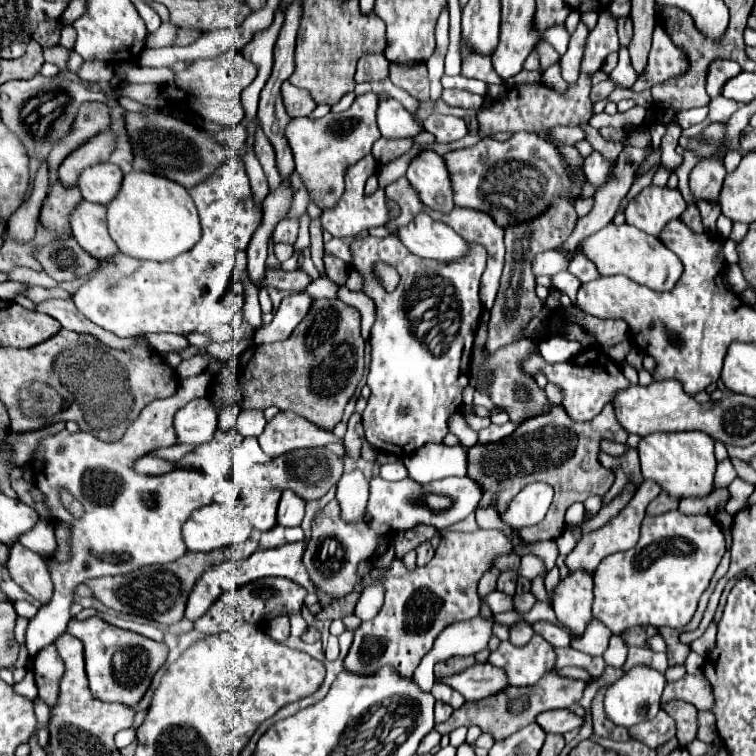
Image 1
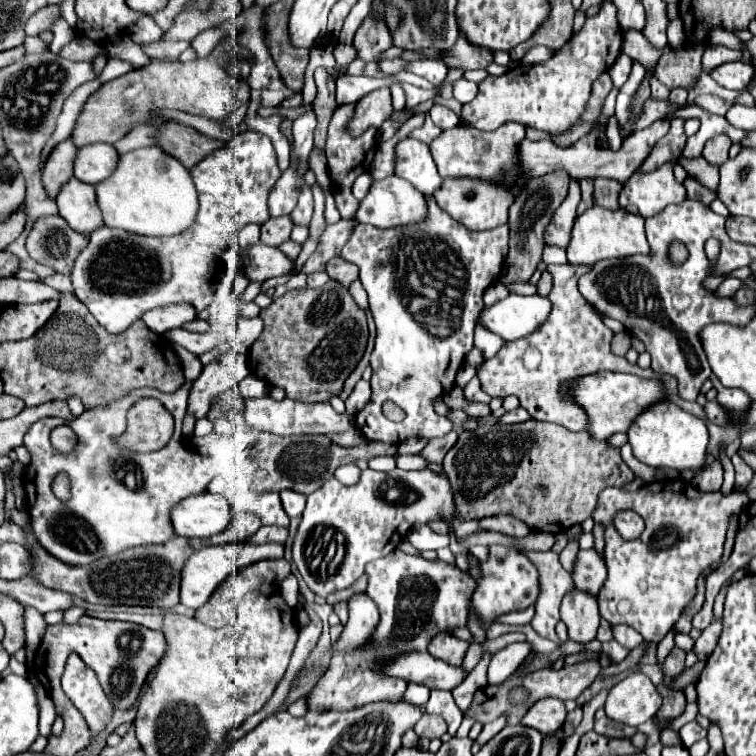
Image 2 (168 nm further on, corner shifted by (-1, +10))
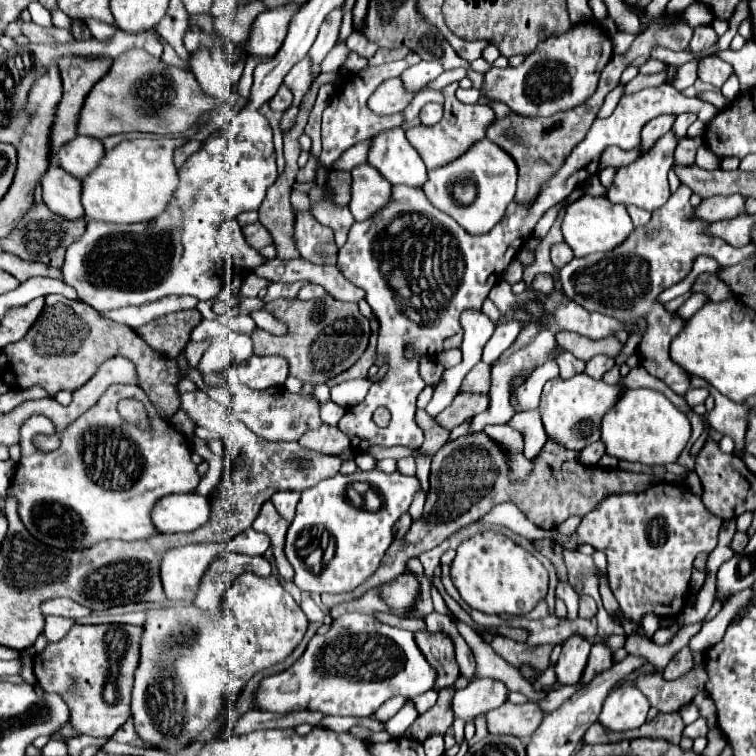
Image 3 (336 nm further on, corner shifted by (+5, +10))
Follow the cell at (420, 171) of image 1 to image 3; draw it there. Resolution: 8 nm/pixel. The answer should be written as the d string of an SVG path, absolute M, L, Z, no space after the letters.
M401 127L381 131L371 139L367 163L375 167L391 185L403 183L421 187L427 177L425 163L407 143L405 131Z

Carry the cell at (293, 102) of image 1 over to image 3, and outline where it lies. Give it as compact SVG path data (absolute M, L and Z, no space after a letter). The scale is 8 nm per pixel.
M281 85L279 93L275 93L275 97L269 101L269 105L271 105L273 111L281 111L283 113L285 109L291 107L291 101L293 101L293 93L287 89L287 85Z

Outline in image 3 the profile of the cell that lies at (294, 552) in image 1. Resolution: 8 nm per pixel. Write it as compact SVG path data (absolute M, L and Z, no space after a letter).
M193 543L165 551L159 563L159 575L167 599L193 601L205 569L209 567L209 563L215 561L221 549L223 547L219 543Z

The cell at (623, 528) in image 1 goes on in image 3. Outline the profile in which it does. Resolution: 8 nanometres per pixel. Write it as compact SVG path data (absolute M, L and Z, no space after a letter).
M581 595L581 617L593 619L597 615L597 603L589 595Z

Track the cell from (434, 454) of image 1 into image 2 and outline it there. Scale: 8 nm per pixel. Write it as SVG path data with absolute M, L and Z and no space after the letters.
M415 453L415 455L399 455L397 457L397 467L399 469L425 469L427 465L429 465L429 461L421 453Z

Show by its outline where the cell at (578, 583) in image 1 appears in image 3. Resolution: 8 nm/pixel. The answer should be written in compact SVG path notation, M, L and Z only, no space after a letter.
M571 635L561 647L561 657L555 667L559 685L579 685L581 675L587 667L591 645L581 635Z

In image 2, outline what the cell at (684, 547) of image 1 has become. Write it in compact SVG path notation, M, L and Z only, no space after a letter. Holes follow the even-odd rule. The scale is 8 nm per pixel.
M671 479L659 481L659 483L649 483L649 485L641 487L641 489L635 491L635 493L629 493L629 491L623 491L623 489L605 489L605 491L603 491L603 497L599 499L599 505L597 505L595 513L593 513L595 521L605 523L605 563L607 563L607 579L605 579L605 583L603 583L603 587L601 587L599 595L597 595L597 601L599 601L599 615L601 615L605 621L609 621L611 625L625 623L625 625L633 627L637 633L641 633L643 639L659 643L659 641L671 631L671 627L677 623L677 619L681 617L681 613L685 611L685 607L693 601L693 597L695 597L695 593L697 593L697 579L699 579L699 575L701 575L709 565L713 565L713 563L717 563L717 561L721 559L721 555L723 555L723 543L725 543L725 533L727 533L727 517L729 517L735 509L741 509L743 503L745 503L745 505L749 503L749 499L745 497L745 493L739 493L739 491L733 491L733 493L729 493L729 495L721 495L719 491L717 491L717 493L703 493L703 491L699 491L699 489L697 489L695 485L691 485L691 483L685 483L685 489L683 489L683 487L675 485ZM609 505L629 505L633 511L637 511L637 513L645 519L645 531L643 531L643 535L637 537L635 541L625 541L625 539L621 539L615 531L609 531Z

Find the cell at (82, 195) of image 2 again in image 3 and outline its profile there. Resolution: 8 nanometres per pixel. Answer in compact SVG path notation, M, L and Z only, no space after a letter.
M49 167L47 173L41 177L41 187L43 201L53 213L65 219L83 217L83 205L79 201L81 181L77 177L71 177L61 167Z

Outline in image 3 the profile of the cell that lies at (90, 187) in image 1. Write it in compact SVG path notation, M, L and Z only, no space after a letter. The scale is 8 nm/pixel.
M77 135L57 151L57 163L77 179L85 179L101 161L105 149L95 137Z

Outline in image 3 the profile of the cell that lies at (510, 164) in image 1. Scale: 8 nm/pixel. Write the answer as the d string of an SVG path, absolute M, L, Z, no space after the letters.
M451 83L451 85L441 89L445 103L443 103L443 119L437 125L431 125L431 127L415 125L415 127L409 127L407 133L405 133L407 141L421 155L427 169L437 169L437 167L447 165L449 161L461 157L461 153L465 153L475 141L485 137L487 125L491 125L491 121L495 121L493 109L483 107L483 105L463 105L463 103L459 103L457 97L455 97L457 87L459 87L459 83Z

